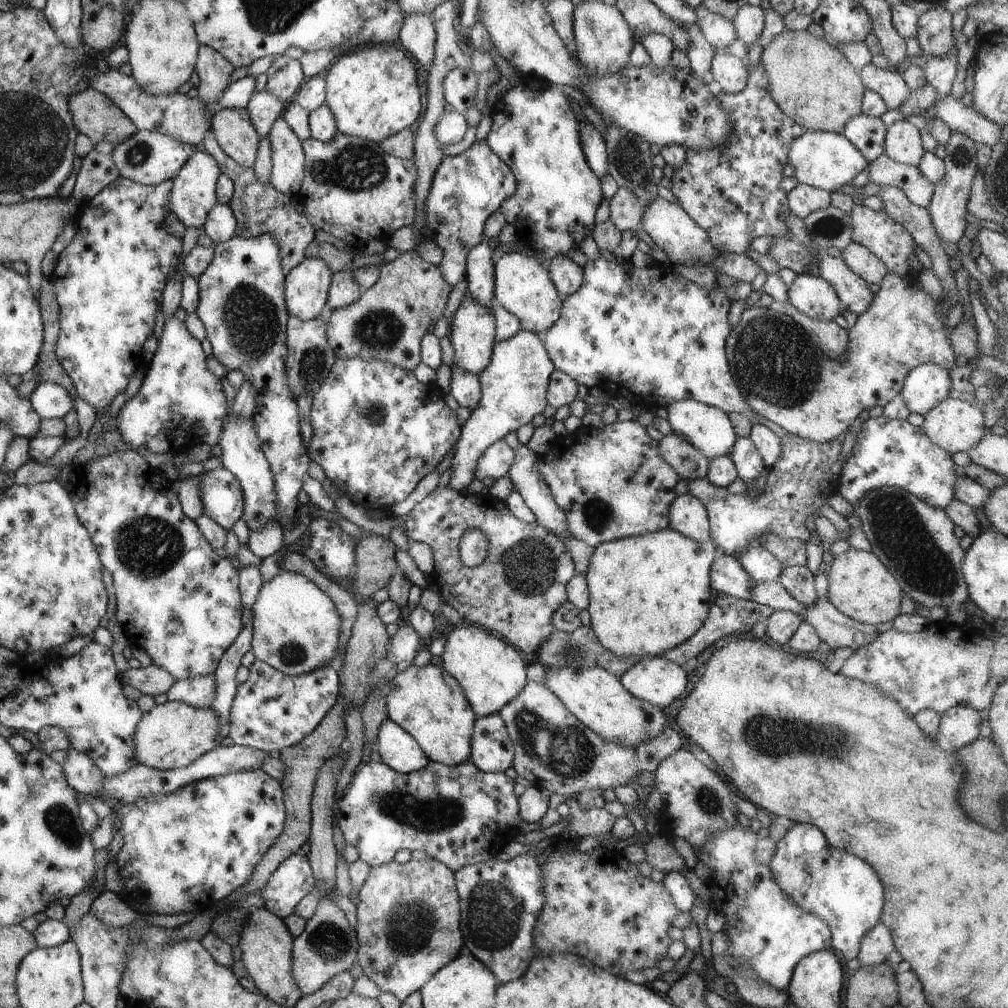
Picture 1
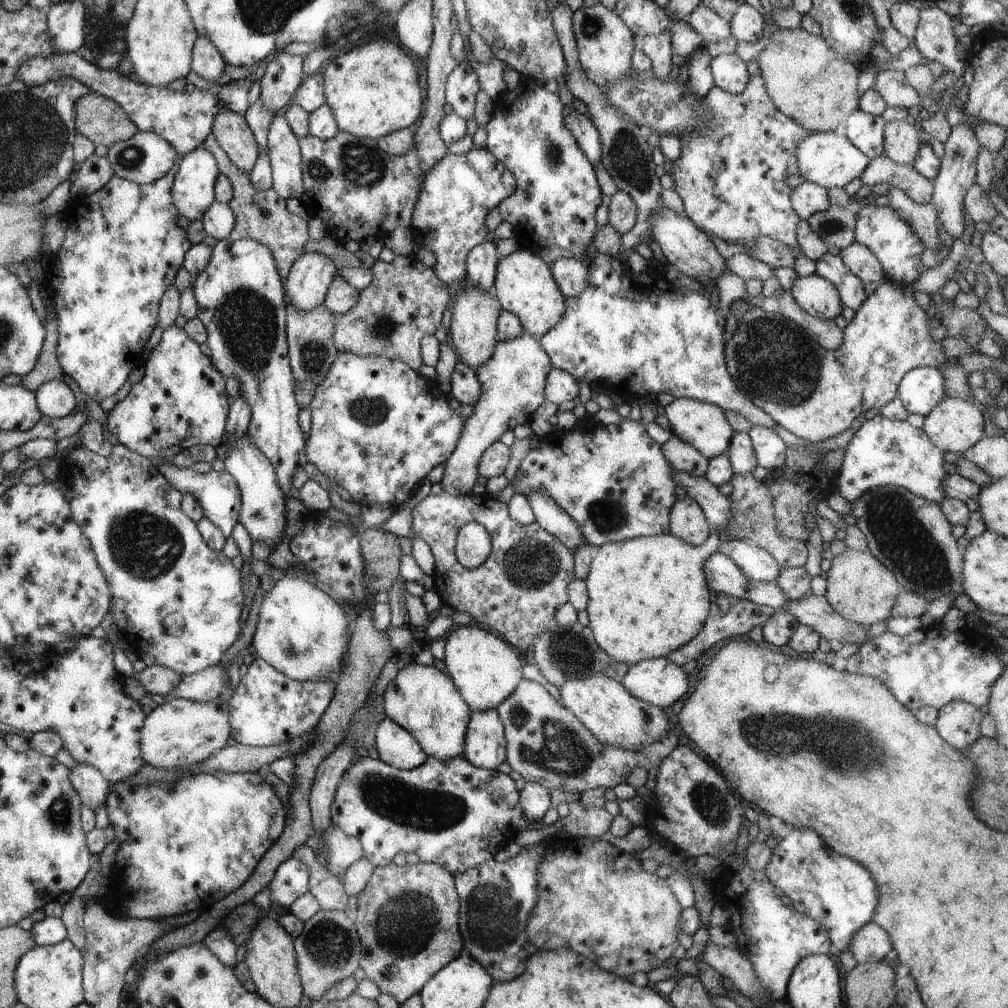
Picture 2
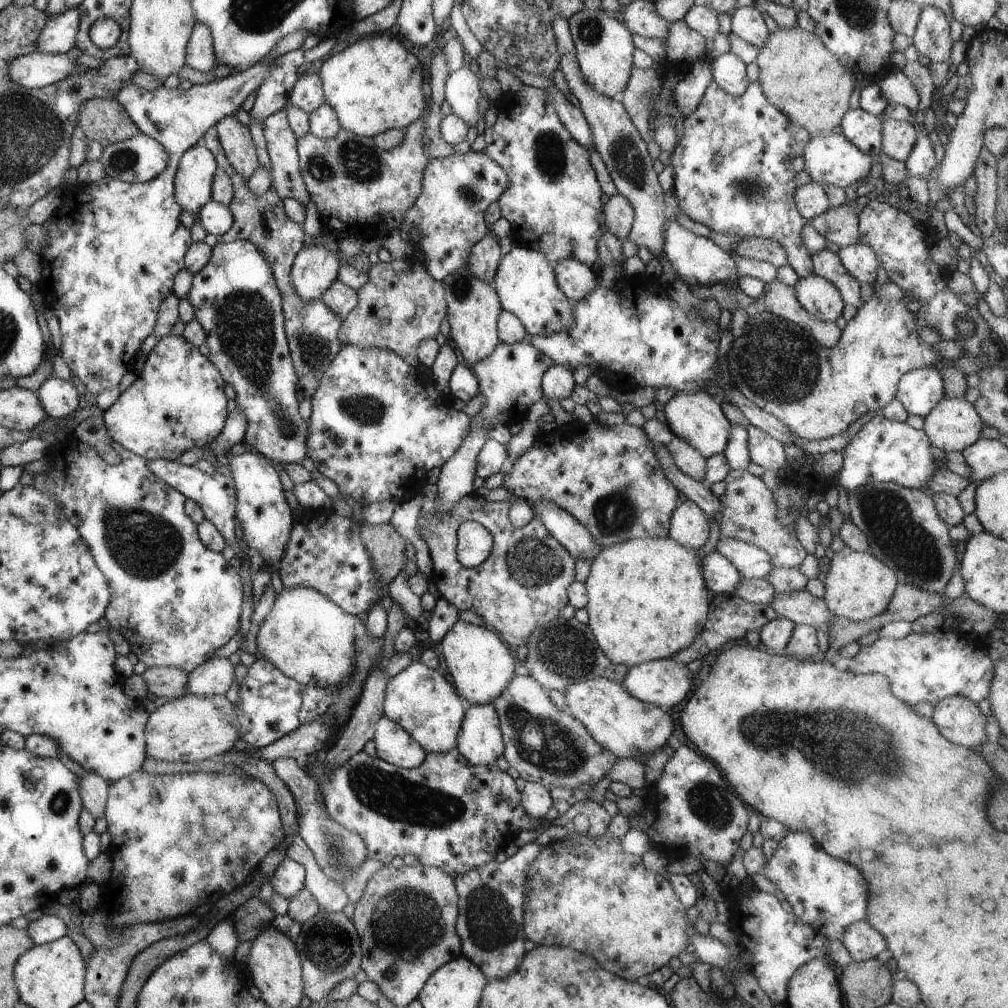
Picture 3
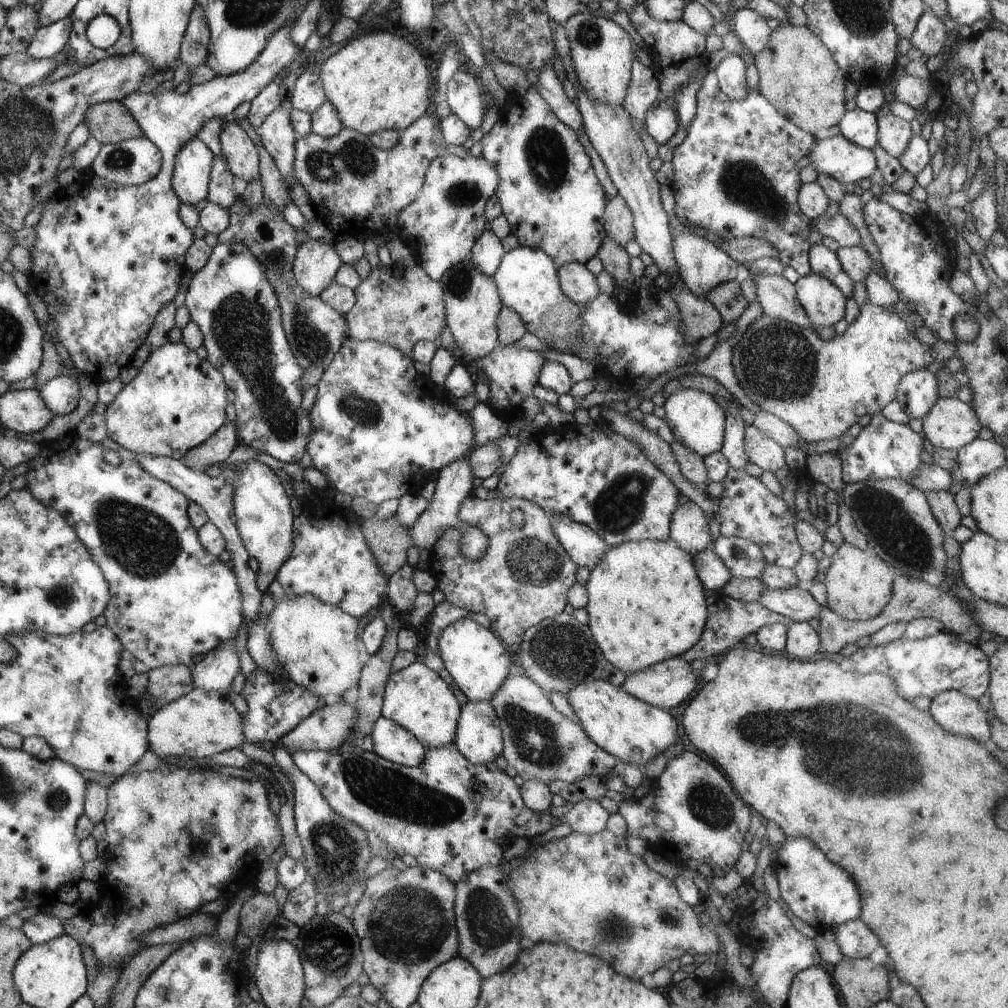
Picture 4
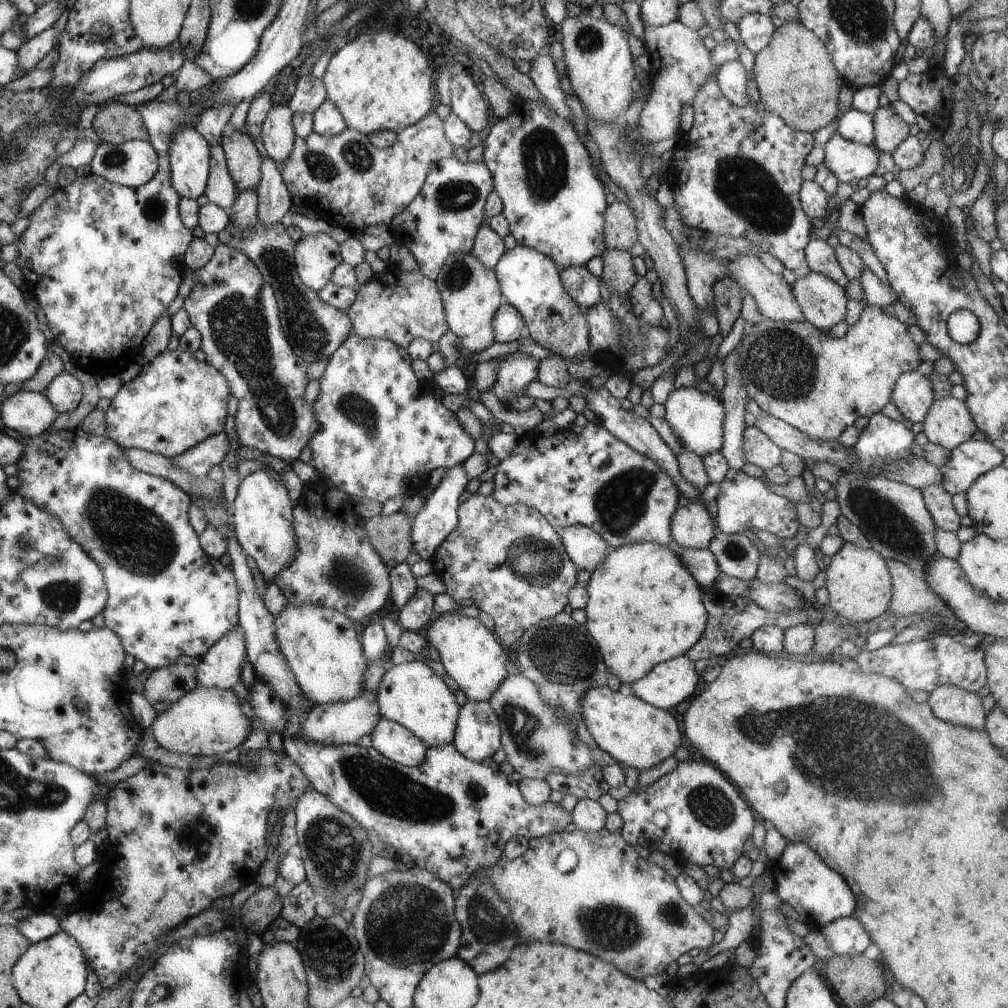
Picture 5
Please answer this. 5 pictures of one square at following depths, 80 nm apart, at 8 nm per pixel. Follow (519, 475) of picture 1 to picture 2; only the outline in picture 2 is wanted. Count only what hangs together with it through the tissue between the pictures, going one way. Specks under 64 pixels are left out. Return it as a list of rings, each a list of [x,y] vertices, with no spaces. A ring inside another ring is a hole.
[[[544,491],[526,494],[535,514],[535,521],[555,536],[573,553],[585,542],[578,523]]]

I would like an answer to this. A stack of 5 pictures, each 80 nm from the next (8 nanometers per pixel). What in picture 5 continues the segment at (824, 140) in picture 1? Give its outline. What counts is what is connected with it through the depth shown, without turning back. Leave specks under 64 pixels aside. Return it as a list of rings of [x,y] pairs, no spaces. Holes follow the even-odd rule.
[[[837,132],[823,145],[823,160],[840,182],[855,183],[869,178],[878,168],[879,150],[872,145],[861,145],[845,138]]]

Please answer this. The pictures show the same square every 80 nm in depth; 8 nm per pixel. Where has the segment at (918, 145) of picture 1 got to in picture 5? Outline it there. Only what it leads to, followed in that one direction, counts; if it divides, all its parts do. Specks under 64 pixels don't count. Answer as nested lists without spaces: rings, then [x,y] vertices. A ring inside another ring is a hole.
[[[892,104],[886,108],[879,106],[872,116],[875,130],[873,144],[879,152],[891,153],[908,135],[915,131],[894,112]]]

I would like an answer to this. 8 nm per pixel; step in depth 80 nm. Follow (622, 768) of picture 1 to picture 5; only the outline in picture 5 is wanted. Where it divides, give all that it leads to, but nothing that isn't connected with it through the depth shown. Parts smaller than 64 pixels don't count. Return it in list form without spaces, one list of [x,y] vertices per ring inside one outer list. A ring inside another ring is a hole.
[[[508,674],[488,702],[498,716],[505,759],[522,778],[545,779],[553,772],[572,774],[588,768],[592,763],[598,763],[603,770],[614,761],[602,749],[589,748],[584,744],[566,720],[557,718],[553,708],[542,700],[538,687],[525,676]]]

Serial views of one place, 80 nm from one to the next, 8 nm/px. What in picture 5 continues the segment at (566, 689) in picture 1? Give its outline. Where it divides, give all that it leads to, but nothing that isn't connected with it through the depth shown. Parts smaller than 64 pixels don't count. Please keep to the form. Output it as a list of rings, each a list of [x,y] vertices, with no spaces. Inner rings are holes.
[[[592,687],[584,693],[581,720],[583,732],[590,734],[599,748],[624,768],[632,766],[641,771],[658,766],[682,744],[678,722],[667,710],[652,706],[632,693],[622,694],[608,687]]]

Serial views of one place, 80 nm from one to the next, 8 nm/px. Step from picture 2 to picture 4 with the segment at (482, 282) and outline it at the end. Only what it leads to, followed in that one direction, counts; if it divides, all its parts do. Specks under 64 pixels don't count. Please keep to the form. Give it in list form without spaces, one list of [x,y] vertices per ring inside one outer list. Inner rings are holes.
[[[487,228],[473,244],[470,258],[478,270],[492,277],[505,252],[501,239]]]

